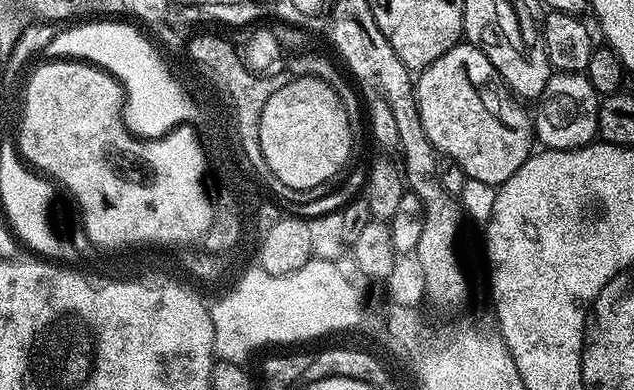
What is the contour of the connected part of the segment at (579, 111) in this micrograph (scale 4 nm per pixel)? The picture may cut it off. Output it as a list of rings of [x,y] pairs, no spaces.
[[[552,72],[549,83],[545,83],[545,91],[537,99],[539,105],[533,109],[533,124],[538,144],[543,149],[579,149],[583,145],[592,144],[596,140],[599,128],[597,127],[597,115],[601,97],[596,93],[589,79],[583,73]]]

